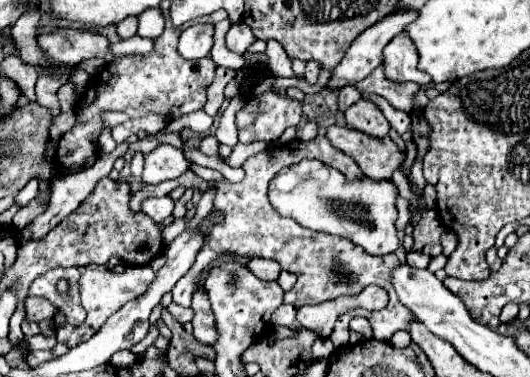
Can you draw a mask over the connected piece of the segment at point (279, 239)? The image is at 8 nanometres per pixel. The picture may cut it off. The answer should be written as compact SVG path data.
M316 136L314 140L294 140L290 144L282 144L276 148L266 148L260 154L250 156L244 164L242 170L246 172L244 180L238 184L232 184L228 180L222 182L214 182L216 184L216 200L214 200L214 208L216 210L224 210L226 218L224 222L216 224L210 230L210 236L206 238L204 248L198 252L194 266L190 268L190 272L172 288L172 300L184 308L190 306L192 300L192 292L194 292L194 280L200 278L200 272L220 254L226 252L234 252L234 254L242 254L242 256L270 256L274 260L278 260L282 264L282 270L294 272L298 276L296 286L284 294L284 302L286 304L294 304L296 308L306 306L306 304L320 304L324 300L332 300L344 294L358 294L362 292L368 284L376 284L380 288L384 288L390 294L390 302L384 310L380 312L368 312L368 310L352 310L344 316L340 316L340 338L330 338L332 344L336 348L346 346L348 344L348 322L354 316L364 316L372 322L374 328L374 338L376 340L384 340L388 342L392 338L394 332L398 330L406 330L406 324L414 318L412 312L398 300L392 284L390 284L390 272L394 266L384 266L386 262L378 262L378 256L370 256L368 252L364 252L364 248L354 246L350 240L342 240L340 236L330 236L330 234L320 234L320 232L310 232L304 230L302 226L298 226L294 220L282 218L274 212L274 208L268 202L268 184L270 180L276 176L276 172L280 172L284 166L296 164L304 158L316 158L332 168L338 168L340 172L344 172L346 176L354 178L354 176L362 176L360 168L356 166L356 162L342 154L340 150L334 150L334 146L324 138L324 136Z

